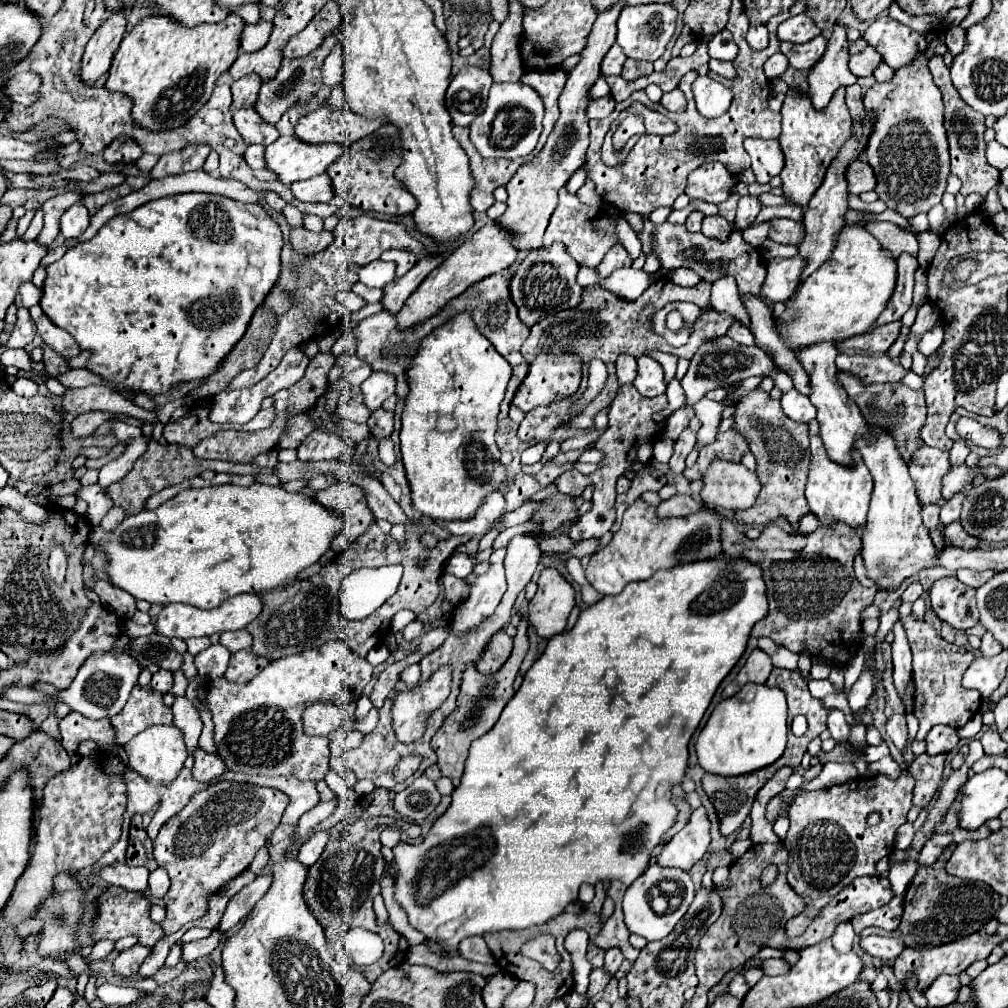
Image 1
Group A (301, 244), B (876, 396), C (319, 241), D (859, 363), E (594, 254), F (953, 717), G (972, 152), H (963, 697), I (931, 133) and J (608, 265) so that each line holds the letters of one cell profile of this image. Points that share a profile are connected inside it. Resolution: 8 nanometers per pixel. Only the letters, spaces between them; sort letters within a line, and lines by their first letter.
A C
B
D
E
F H
G
I
J

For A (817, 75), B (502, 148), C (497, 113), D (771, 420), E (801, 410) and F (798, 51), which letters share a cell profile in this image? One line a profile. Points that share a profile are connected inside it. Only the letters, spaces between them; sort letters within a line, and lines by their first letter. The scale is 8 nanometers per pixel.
A
B C
D
E
F

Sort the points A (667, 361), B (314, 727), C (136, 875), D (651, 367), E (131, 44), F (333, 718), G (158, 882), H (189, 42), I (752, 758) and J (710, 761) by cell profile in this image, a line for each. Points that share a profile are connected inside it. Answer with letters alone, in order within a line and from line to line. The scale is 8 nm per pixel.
A
B F
C
D
E H
G
I J

